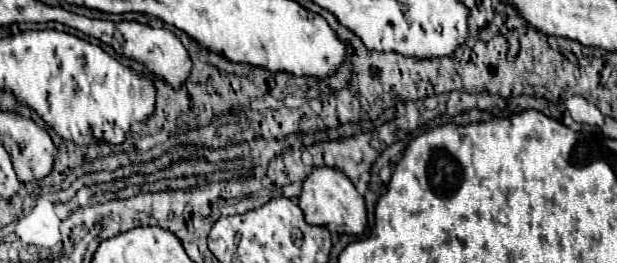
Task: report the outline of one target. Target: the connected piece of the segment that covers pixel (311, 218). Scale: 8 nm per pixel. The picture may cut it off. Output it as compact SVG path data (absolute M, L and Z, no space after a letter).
M319 167L307 175L303 183L303 193L299 195L299 207L305 213L305 221L309 225L327 227L331 233L339 235L361 235L367 227L367 207L363 195L357 193L355 185L339 173L339 169Z

